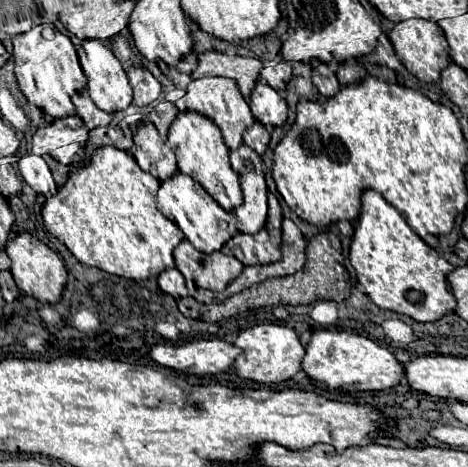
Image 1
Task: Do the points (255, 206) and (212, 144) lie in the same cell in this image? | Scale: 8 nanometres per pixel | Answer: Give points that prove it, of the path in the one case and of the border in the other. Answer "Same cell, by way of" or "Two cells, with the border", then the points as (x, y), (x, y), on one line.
Two cells, with the border (229, 150), (232, 169), (239, 175), (240, 185), (243, 191), (243, 203), (239, 207), (236, 207), (236, 209), (233, 210), (233, 212)

